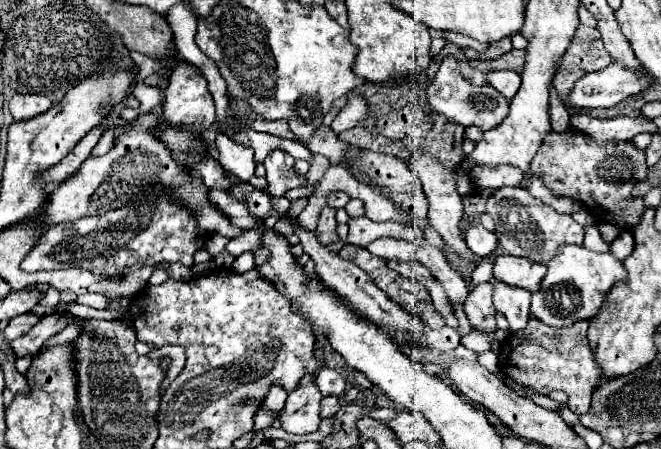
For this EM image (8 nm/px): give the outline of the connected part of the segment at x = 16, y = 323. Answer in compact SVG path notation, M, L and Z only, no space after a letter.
M24 313L24 315L20 315L20 317L16 317L16 319L12 319L12 321L8 323L8 327L4 329L4 335L6 335L6 339L14 341L16 337L28 333L38 321L40 321L38 315L34 315L34 313Z

